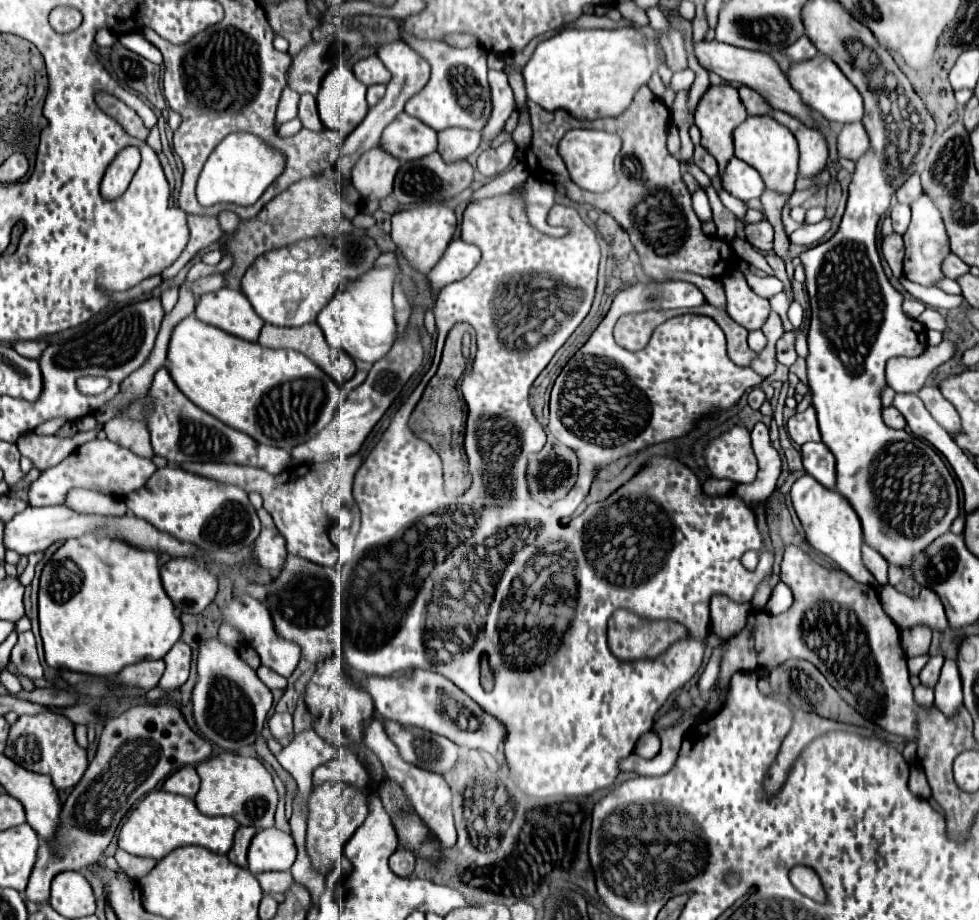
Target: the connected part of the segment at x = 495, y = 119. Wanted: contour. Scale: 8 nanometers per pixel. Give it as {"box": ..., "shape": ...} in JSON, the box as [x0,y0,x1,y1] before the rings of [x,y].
{"box":[483,70,515,142],"shape":[[[489,70],[489,86],[491,86],[491,116],[489,122],[485,124],[483,132],[483,142],[491,142],[505,126],[505,120],[509,118],[509,114],[515,108],[515,100],[513,100],[513,90],[507,82],[507,74],[505,72],[497,72],[497,70]]]}

